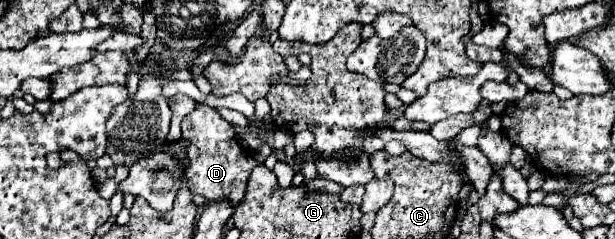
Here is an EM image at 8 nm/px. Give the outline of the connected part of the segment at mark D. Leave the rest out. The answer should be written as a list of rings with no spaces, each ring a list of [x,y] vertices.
[[[196,104],[196,108],[184,118],[182,136],[192,142],[188,146],[190,164],[186,170],[190,192],[200,194],[210,202],[230,198],[234,204],[238,204],[244,196],[248,176],[252,168],[258,164],[254,160],[254,152],[238,146],[238,138],[230,138],[230,124],[214,108],[206,104]]]

